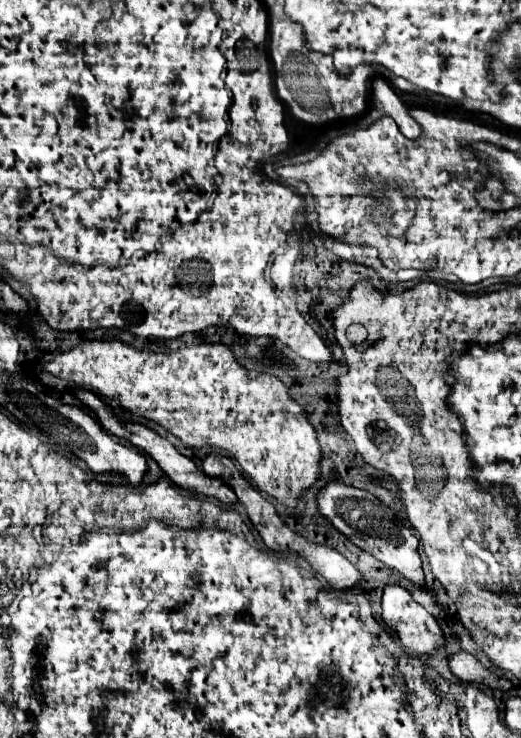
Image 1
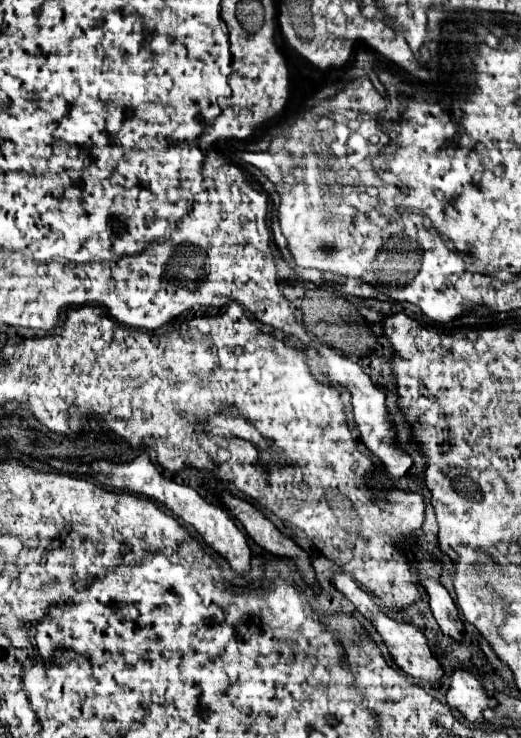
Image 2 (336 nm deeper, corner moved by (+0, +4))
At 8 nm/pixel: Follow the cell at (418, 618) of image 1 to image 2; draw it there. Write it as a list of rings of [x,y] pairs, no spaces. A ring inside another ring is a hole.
[[[454,669],[450,673],[450,685],[446,689],[446,701],[452,709],[458,709],[470,721],[482,721],[482,711],[494,707],[496,701],[486,695],[480,681],[468,669]]]

